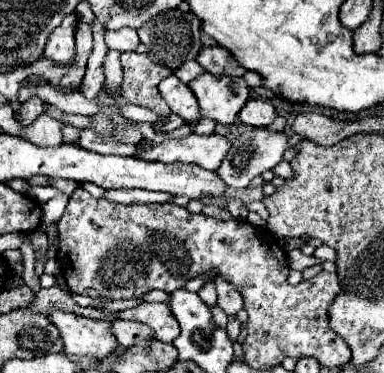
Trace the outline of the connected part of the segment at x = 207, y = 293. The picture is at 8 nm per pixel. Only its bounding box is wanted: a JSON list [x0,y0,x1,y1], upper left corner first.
[197,280,217,306]

